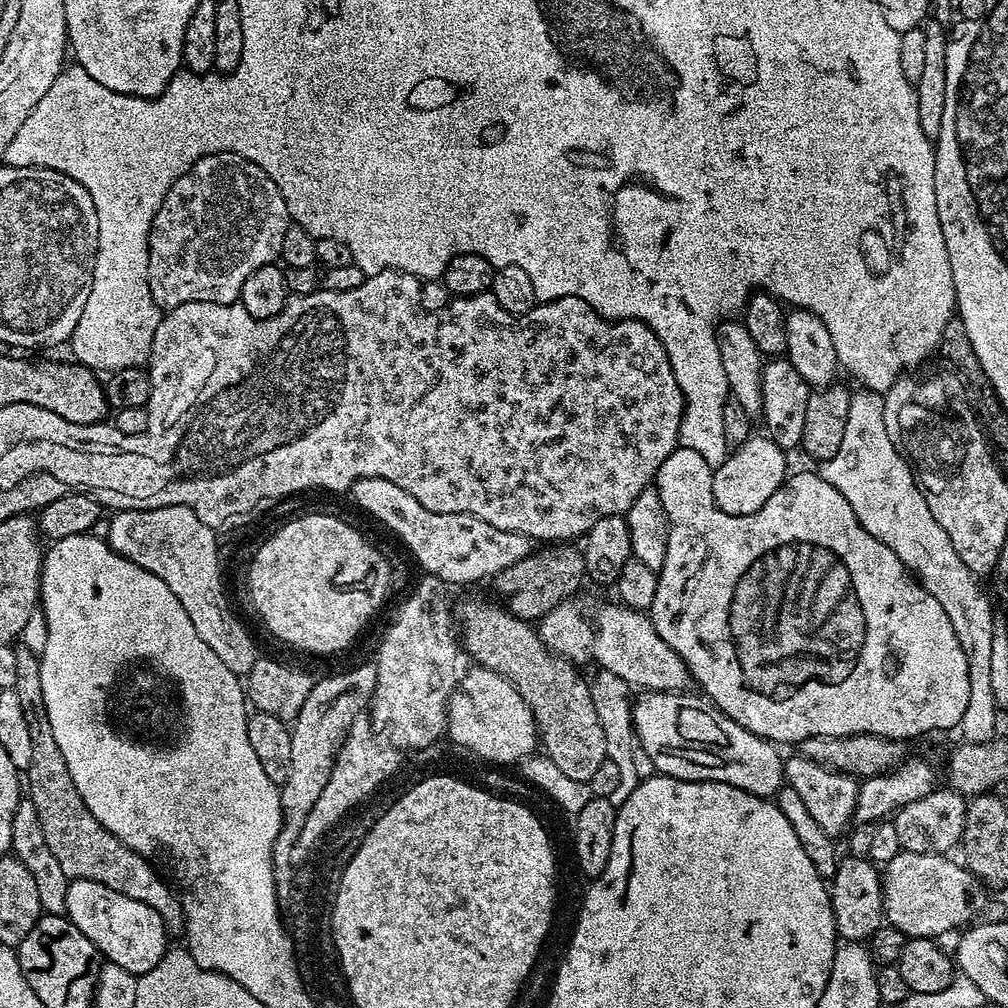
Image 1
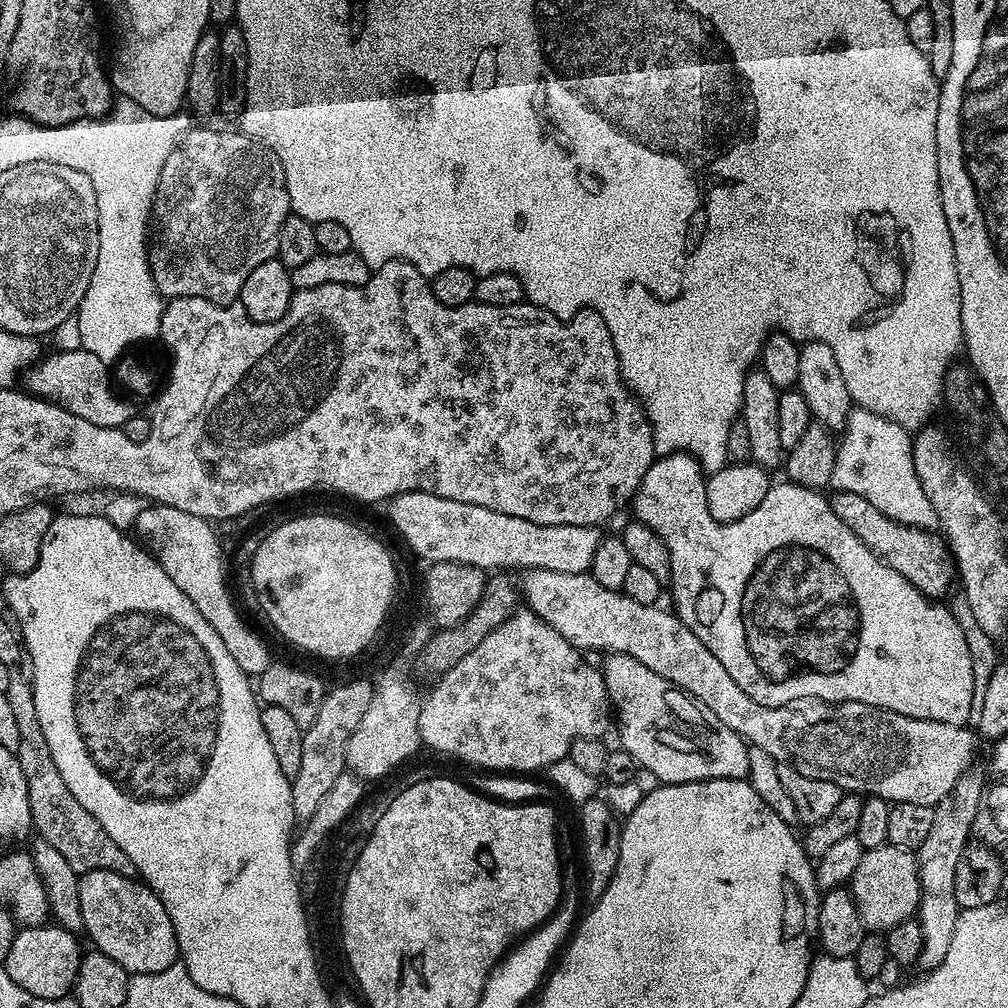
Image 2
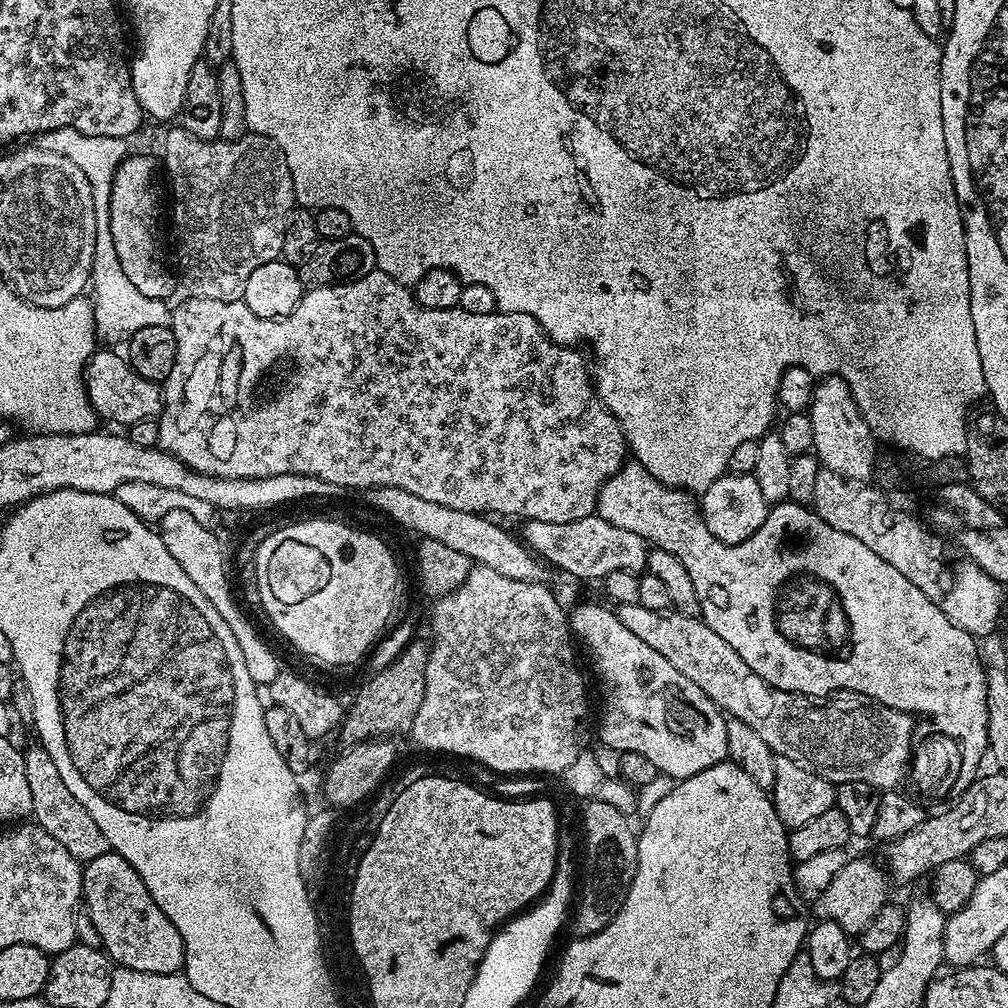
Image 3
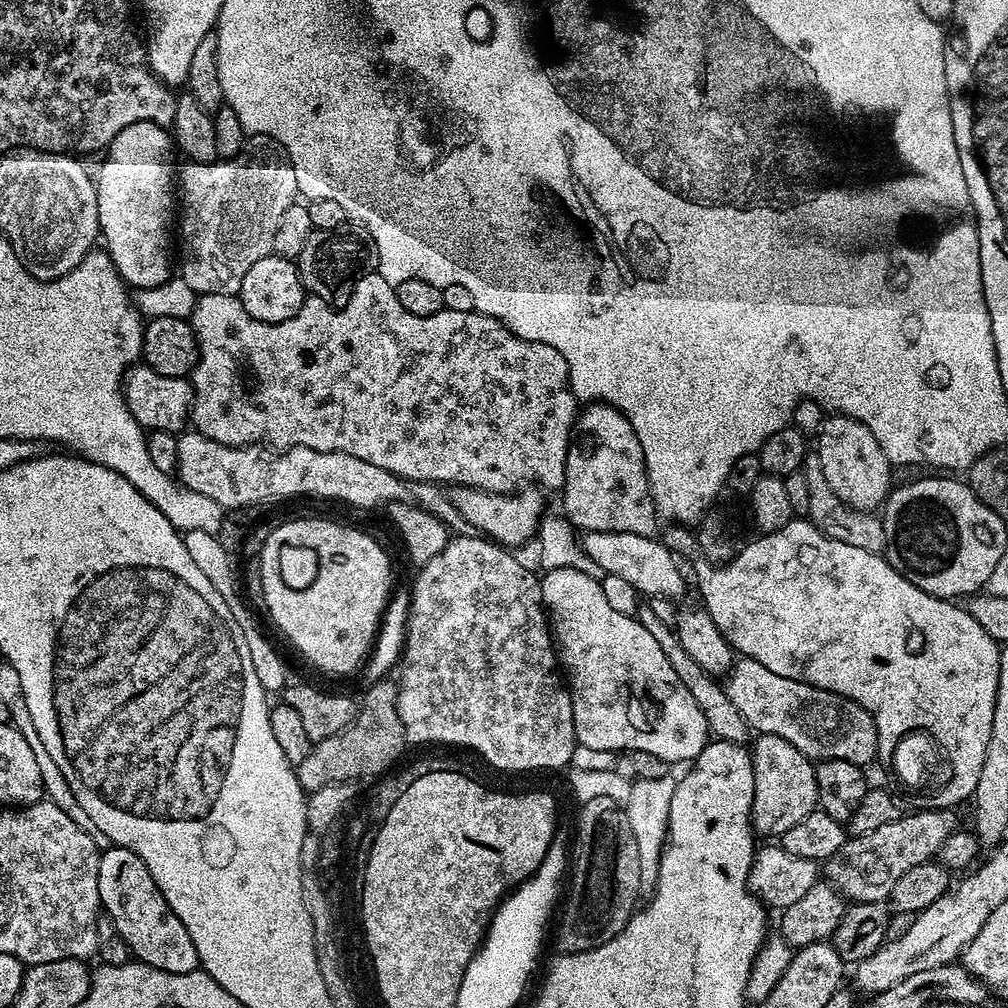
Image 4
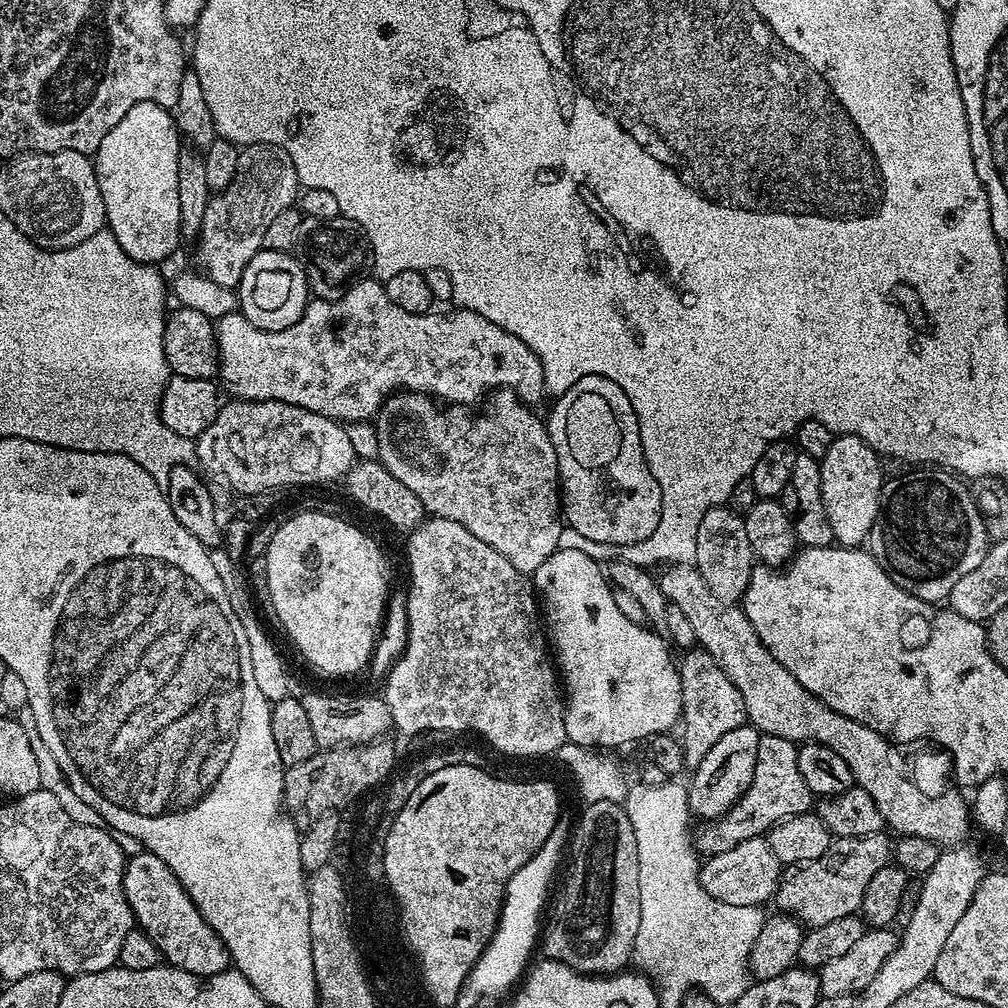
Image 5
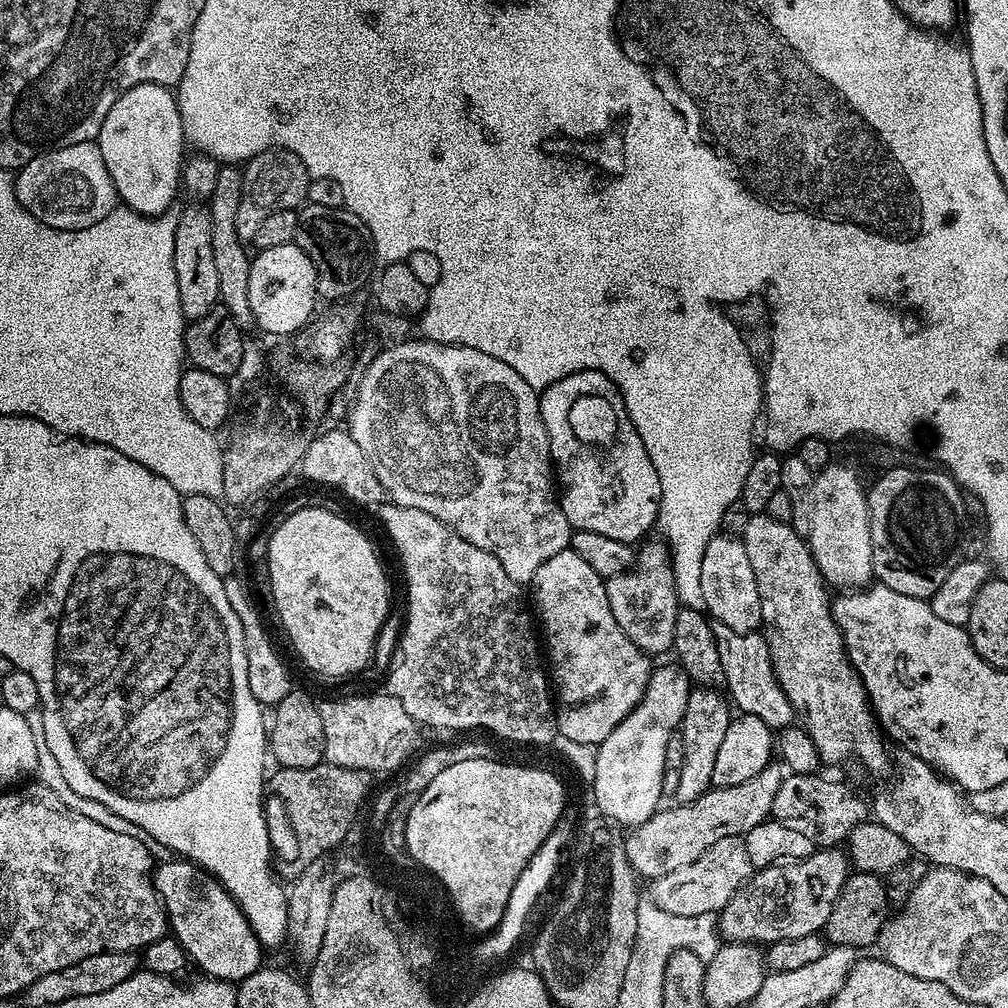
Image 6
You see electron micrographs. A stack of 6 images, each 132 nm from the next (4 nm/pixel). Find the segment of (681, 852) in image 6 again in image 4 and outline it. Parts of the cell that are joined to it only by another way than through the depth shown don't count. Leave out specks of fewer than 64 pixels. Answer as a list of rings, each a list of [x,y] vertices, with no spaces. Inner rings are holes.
[[[760,734],[755,740],[758,759],[754,763],[752,827],[757,837],[779,838],[783,832],[790,830],[790,826],[802,822],[806,814],[817,811],[820,799],[816,764],[794,746],[790,746],[786,738],[778,738],[778,734]]]

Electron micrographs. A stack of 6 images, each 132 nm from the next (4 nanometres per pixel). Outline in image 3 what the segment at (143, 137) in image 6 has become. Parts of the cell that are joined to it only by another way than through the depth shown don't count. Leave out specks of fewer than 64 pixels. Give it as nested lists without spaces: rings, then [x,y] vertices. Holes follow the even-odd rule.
[[[130,154],[116,168],[110,194],[110,234],[114,238],[116,262],[130,278],[130,282],[138,289],[138,294],[146,294],[146,298],[158,298],[171,301],[171,296],[178,288],[178,280],[168,269],[164,261],[164,232],[160,229],[160,215],[165,215],[166,200],[160,197],[162,188],[162,168],[152,156],[136,156]]]

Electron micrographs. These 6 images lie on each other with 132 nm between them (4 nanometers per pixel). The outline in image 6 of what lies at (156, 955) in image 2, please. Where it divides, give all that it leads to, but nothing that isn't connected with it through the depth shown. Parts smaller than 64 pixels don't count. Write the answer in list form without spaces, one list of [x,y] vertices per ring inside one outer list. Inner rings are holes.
[[[168,858],[165,864],[157,863],[154,868],[154,883],[160,901],[164,903],[164,912],[168,916],[171,935],[181,944],[187,959],[201,968],[205,977],[214,980],[239,982],[254,974],[265,963],[265,949],[256,932],[245,918],[244,912],[236,904],[236,899],[219,884],[216,878],[203,868],[183,858]]]

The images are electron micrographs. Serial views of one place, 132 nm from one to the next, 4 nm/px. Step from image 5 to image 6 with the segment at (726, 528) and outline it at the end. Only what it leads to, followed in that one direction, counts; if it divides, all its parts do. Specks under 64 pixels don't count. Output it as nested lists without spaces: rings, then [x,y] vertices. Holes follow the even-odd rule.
[[[727,534],[710,538],[706,554],[702,554],[702,591],[707,615],[715,623],[730,626],[735,632],[755,632],[761,627],[758,582],[754,582],[754,569],[750,566],[750,554],[746,554],[743,539]]]

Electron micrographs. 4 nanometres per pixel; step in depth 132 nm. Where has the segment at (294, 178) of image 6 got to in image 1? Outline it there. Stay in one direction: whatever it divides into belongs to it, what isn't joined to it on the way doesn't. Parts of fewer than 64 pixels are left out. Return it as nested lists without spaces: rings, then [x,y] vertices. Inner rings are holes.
[[[210,152],[193,159],[174,186],[170,186],[150,226],[148,281],[154,302],[162,310],[171,310],[186,302],[237,303],[242,282],[254,270],[280,260],[282,238],[289,223],[286,202],[266,170],[233,152]]]

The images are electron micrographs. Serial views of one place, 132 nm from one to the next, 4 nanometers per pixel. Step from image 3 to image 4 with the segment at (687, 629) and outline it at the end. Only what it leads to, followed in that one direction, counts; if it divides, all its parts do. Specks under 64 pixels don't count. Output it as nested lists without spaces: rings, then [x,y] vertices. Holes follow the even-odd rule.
[[[747,658],[733,663],[726,680],[726,691],[730,702],[738,706],[742,718],[748,721],[749,729],[786,738],[790,746],[813,762],[842,758],[846,762],[868,766],[871,760],[877,759],[878,734],[874,718],[850,698],[794,678],[782,678],[782,674],[766,670],[762,662]]]

